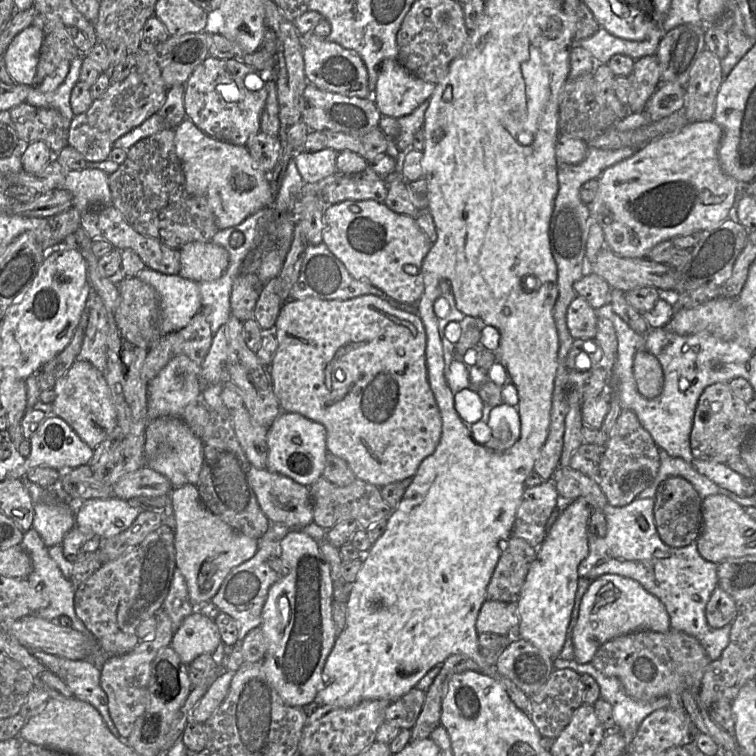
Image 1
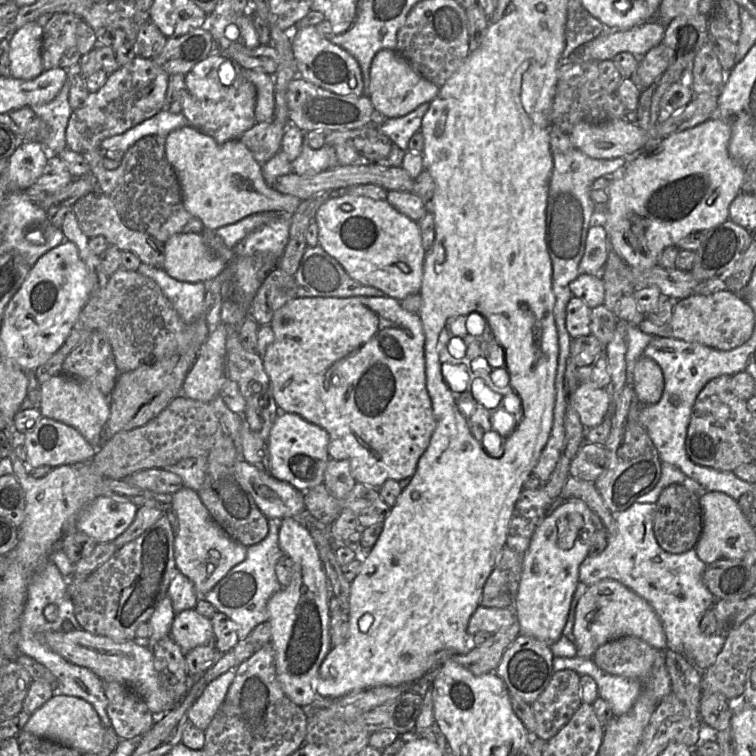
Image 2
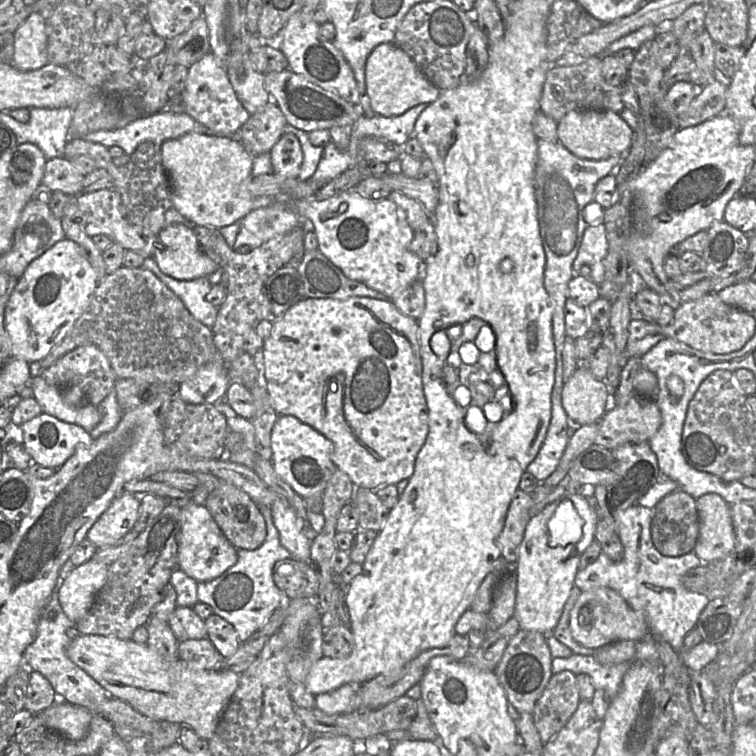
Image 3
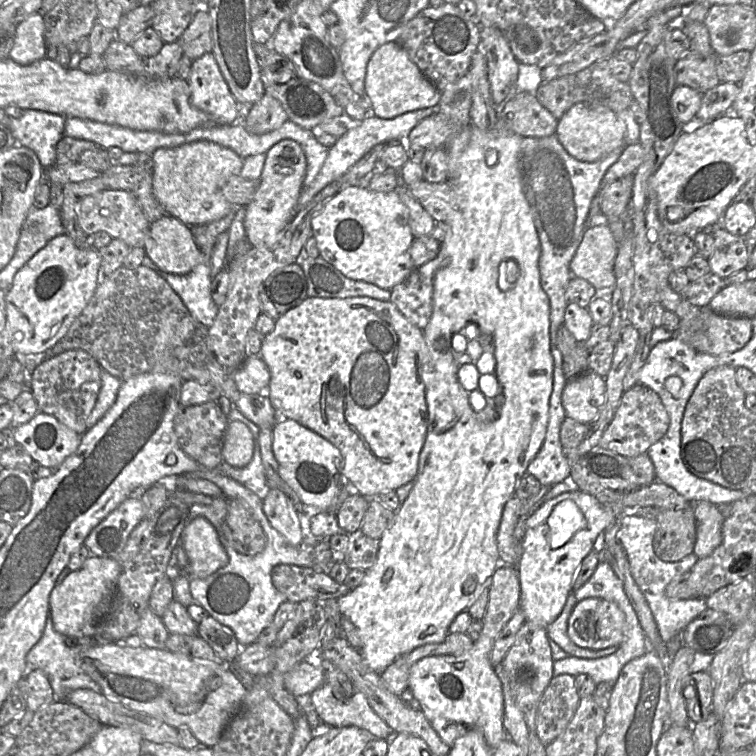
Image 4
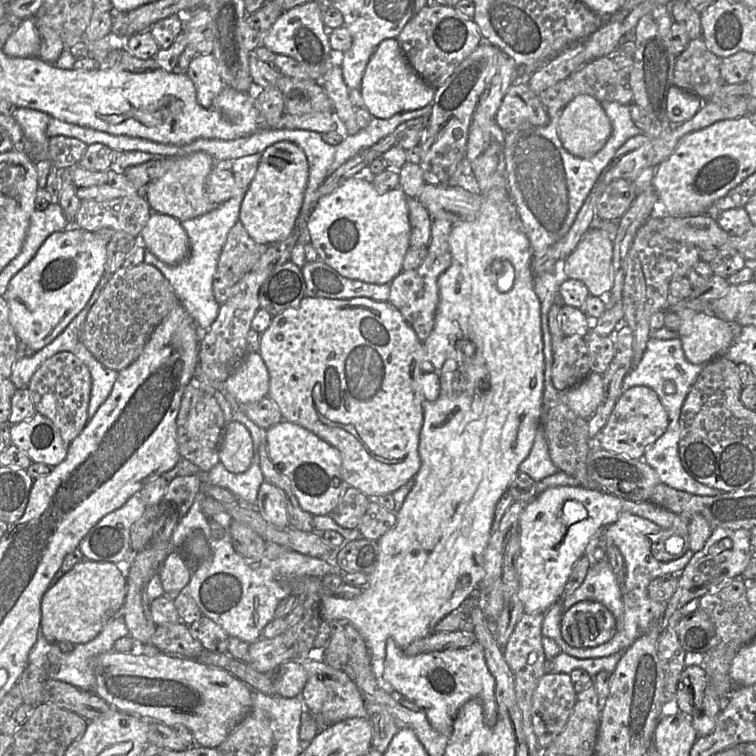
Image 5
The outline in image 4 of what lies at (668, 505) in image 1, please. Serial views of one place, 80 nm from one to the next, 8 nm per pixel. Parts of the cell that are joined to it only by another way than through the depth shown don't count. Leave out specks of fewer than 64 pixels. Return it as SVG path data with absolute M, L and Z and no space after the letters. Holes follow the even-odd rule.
M693 504L681 509L659 510L655 521L652 545L659 559L675 562L693 552L696 536Z

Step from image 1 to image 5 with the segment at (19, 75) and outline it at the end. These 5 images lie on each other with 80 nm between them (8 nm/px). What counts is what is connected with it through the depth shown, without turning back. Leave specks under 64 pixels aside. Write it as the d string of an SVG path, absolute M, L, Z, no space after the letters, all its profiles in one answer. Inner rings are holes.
M28 17L9 36L3 51L11 57L28 58L39 57L40 48L41 40L35 18Z

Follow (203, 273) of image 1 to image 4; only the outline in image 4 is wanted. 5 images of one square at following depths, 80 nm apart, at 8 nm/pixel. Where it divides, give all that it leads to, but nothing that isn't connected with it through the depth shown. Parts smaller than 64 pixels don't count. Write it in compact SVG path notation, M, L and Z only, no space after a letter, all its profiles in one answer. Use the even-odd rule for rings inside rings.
M171 215L150 224L144 249L162 271L171 274L187 274L203 261L191 227Z

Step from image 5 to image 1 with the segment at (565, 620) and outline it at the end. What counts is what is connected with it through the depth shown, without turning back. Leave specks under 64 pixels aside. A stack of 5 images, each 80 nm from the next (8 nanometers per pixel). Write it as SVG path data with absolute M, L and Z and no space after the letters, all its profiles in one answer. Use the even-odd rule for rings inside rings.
M604 574L591 581L581 600L578 620L571 635L574 659L582 664L591 662L601 645L620 635L640 630L664 633L669 629L669 614L656 596L631 578Z

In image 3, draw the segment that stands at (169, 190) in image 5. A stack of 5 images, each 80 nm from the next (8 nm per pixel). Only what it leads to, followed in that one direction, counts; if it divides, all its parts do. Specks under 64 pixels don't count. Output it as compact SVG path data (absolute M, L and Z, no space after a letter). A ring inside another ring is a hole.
M188 133L161 145L162 165L176 210L193 226L220 229L239 223L253 210L276 202L274 196L253 196L249 191L253 158L236 137Z

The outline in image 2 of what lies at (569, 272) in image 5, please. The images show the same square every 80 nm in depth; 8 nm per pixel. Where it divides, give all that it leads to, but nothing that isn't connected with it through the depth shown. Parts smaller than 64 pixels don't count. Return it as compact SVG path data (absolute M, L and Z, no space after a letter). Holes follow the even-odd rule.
M590 226L587 232L585 251L579 263L580 273L601 277L610 243L605 228Z

